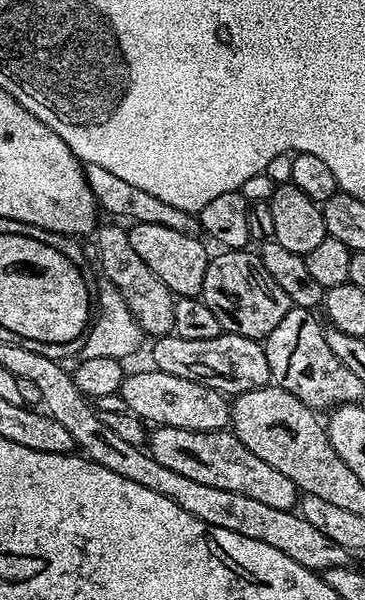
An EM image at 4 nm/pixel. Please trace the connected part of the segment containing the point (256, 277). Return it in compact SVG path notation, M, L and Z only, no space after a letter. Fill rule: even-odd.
M225 249L222 255L214 254L207 265L207 277L203 277L200 299L219 317L222 332L242 335L248 339L263 341L287 317L290 301L283 288L267 273L260 254L253 249Z

